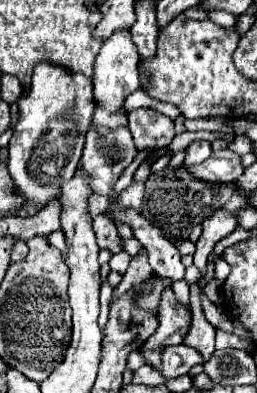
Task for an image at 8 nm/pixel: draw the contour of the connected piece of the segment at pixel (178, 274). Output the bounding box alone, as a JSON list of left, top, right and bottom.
[110,197,184,281]

